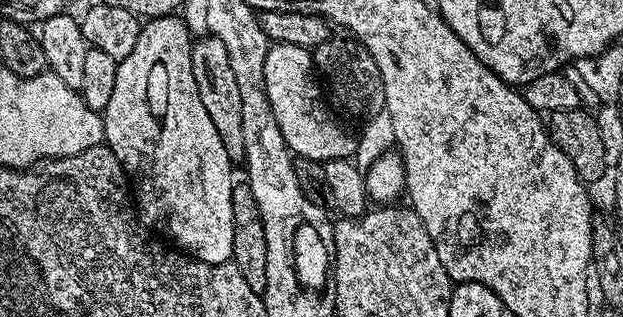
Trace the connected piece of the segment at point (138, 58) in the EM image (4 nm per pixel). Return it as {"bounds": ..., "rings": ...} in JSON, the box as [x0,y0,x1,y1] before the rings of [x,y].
{"bounds":[102,16,236,266],"rings":[[[178,16],[149,19],[143,25],[140,36],[136,40],[136,48],[132,48],[132,52],[128,52],[128,56],[118,62],[116,84],[112,88],[112,100],[108,100],[108,108],[102,114],[102,123],[106,133],[104,142],[114,153],[116,160],[125,170],[127,179],[132,183],[132,190],[136,195],[136,210],[143,225],[159,235],[167,234],[167,236],[162,236],[165,236],[175,247],[181,248],[190,257],[215,266],[231,261],[234,256],[232,252],[232,232],[234,231],[232,228],[232,188],[236,185],[236,178],[230,175],[232,163],[228,152],[224,152],[224,143],[220,141],[220,132],[216,132],[216,124],[212,124],[212,119],[208,117],[208,111],[204,109],[204,103],[200,100],[200,92],[196,88],[196,76],[192,74],[194,42],[192,37],[190,38],[189,28],[180,19],[181,17]]]}

